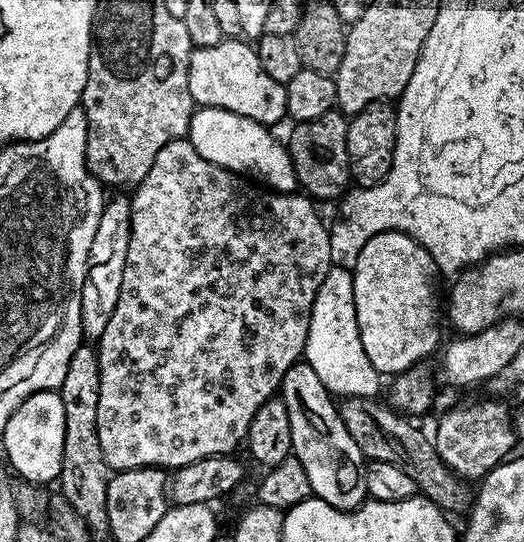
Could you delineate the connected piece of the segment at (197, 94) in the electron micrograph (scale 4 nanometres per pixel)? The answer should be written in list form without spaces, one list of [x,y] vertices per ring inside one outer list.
[[[225,40],[213,46],[195,47],[190,56],[188,83],[190,96],[197,107],[222,108],[269,128],[275,127],[275,122],[285,121],[287,85],[272,79],[263,70],[255,45],[247,41]]]

